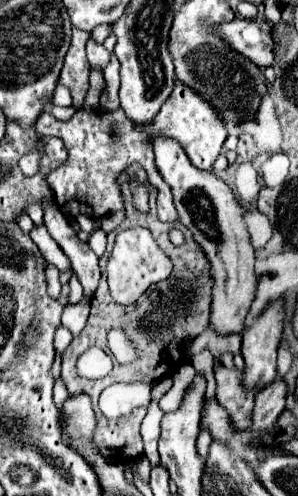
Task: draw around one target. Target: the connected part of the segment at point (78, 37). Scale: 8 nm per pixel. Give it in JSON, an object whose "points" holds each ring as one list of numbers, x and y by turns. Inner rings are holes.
{"points":[[72,27,72,43,66,53,66,61,60,75,60,81,64,81,64,85,68,85,68,89,73,93,73,106,77,109,84,103,86,93,88,93,90,63,84,51,88,35,90,33,84,33,82,29]]}

